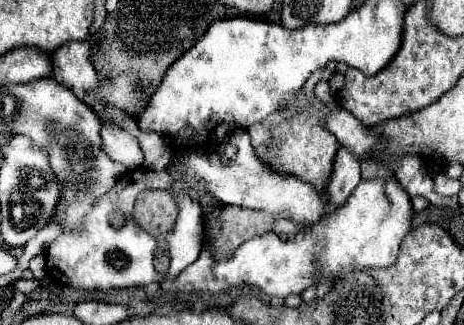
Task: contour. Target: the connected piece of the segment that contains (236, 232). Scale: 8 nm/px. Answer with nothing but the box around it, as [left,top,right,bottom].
[204,207,276,261]

